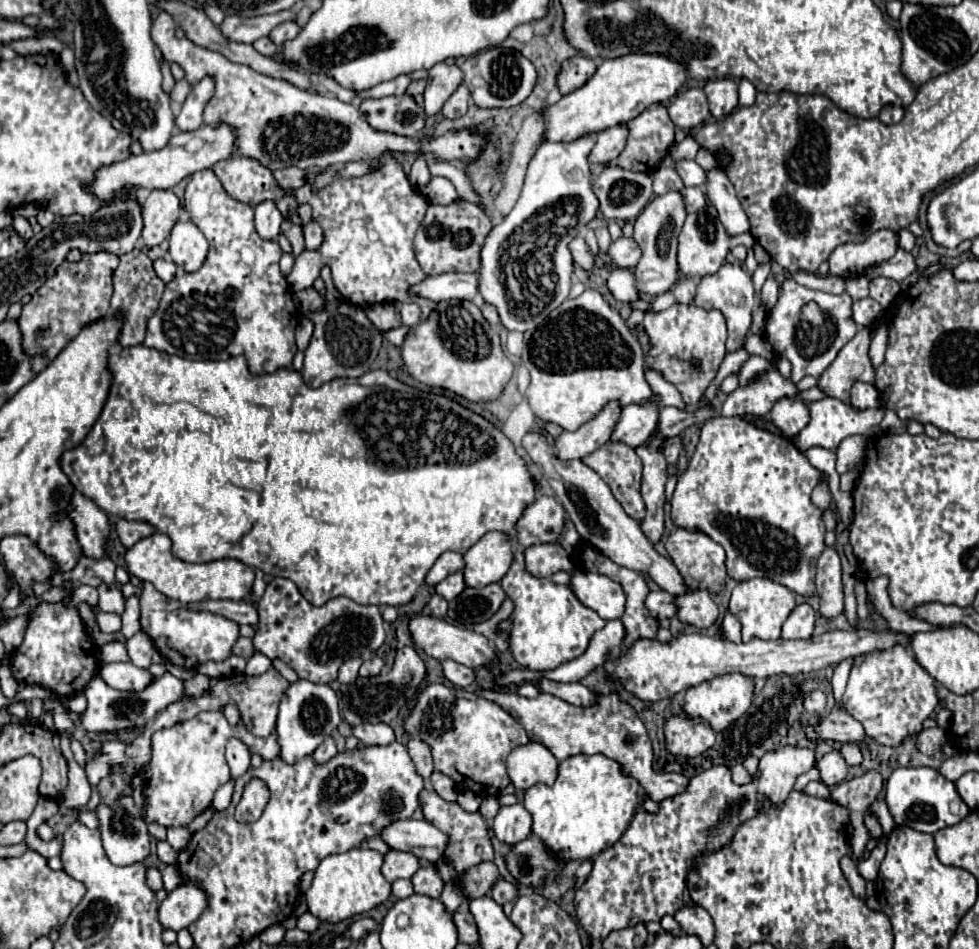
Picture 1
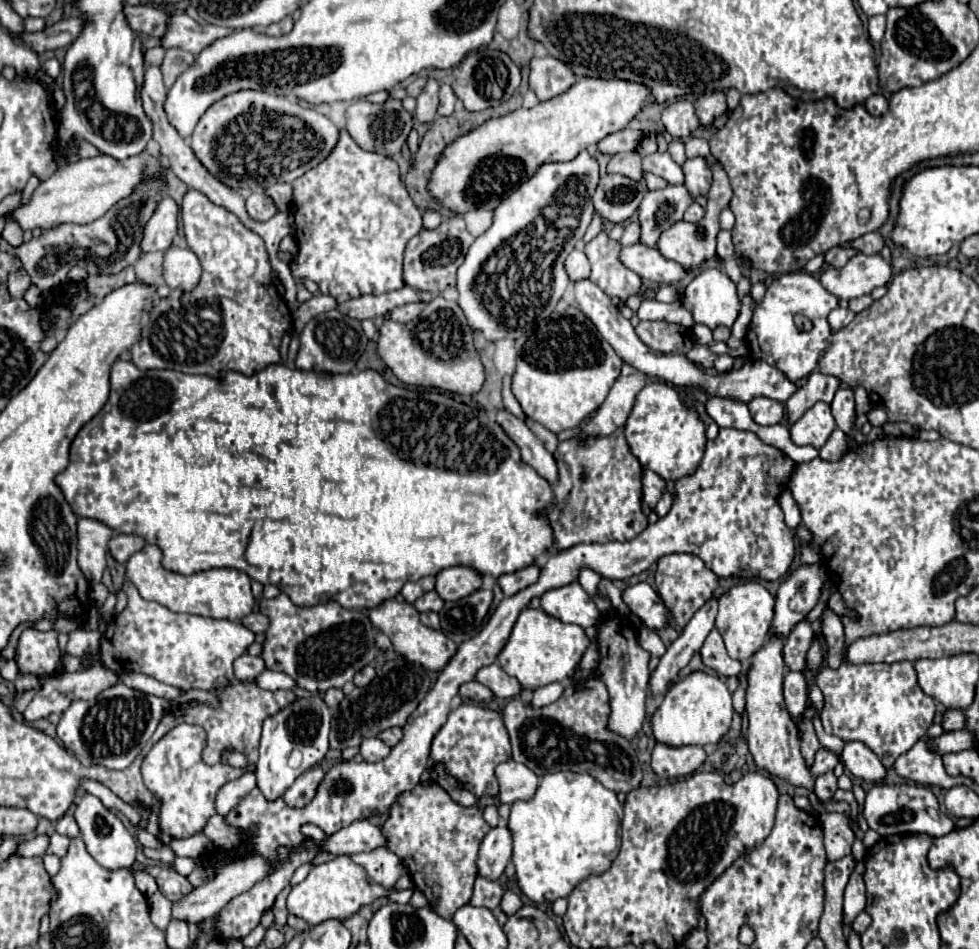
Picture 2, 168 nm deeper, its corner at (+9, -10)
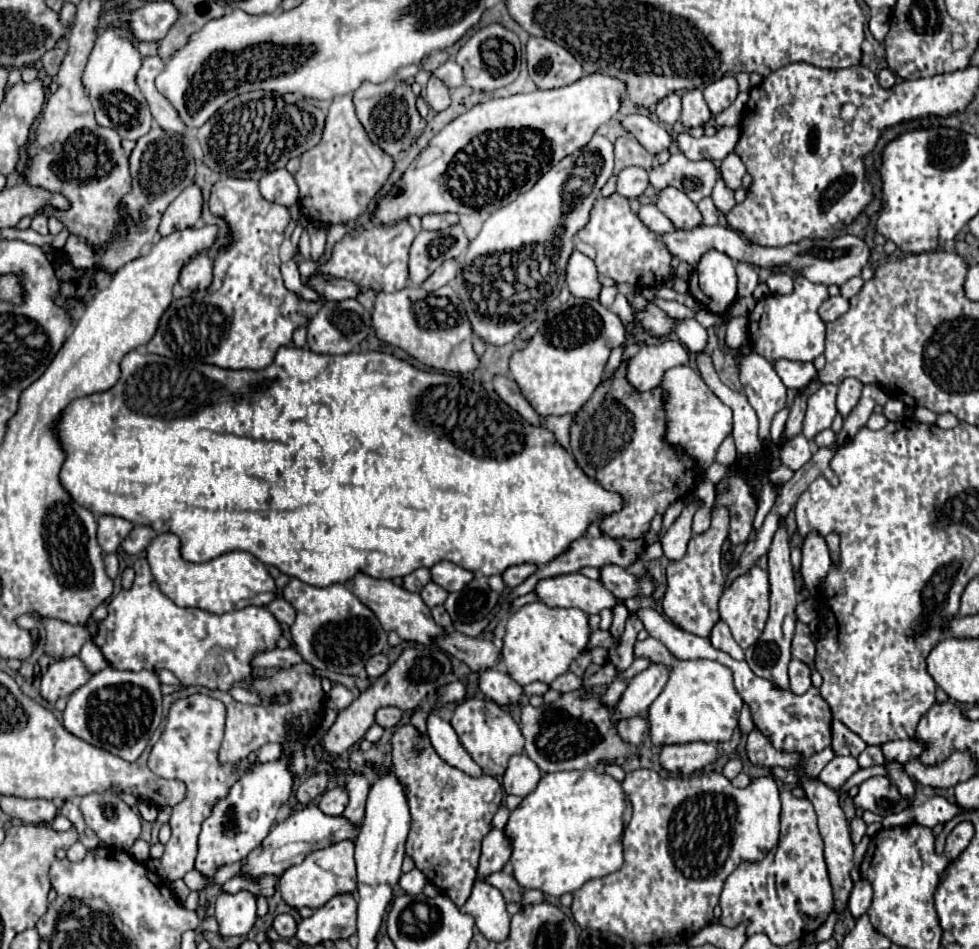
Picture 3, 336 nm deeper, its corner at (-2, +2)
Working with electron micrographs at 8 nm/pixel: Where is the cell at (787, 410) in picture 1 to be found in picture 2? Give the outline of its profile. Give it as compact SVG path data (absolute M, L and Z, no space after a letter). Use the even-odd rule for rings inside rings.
M758 397L748 403L750 415L758 425L776 425L784 421L784 405L766 397Z

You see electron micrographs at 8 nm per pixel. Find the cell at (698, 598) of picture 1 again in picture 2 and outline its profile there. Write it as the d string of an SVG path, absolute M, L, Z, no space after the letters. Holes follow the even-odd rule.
M636 583L628 587L622 597L628 603L630 611L638 615L648 629L662 631L672 621L672 613L648 583Z

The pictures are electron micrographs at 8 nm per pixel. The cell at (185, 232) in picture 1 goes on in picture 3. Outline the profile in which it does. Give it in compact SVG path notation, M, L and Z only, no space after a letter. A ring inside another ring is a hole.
M199 253L195 255L181 271L181 277L179 277L179 283L185 287L185 289L191 289L191 291L199 291L199 289L207 289L211 285L211 275L213 267L211 267L211 261L205 253Z

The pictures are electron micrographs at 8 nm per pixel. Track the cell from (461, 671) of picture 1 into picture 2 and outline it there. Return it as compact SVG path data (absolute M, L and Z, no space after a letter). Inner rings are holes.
M468 681L468 683L460 685L458 693L460 693L460 697L470 697L476 703L488 703L490 699L494 699L492 691L488 687L484 687L484 685L480 685L478 681Z

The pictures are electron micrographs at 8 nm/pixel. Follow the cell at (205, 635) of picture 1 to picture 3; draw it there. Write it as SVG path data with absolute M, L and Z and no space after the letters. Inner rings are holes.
M139 557L133 565L135 581L131 589L123 589L117 597L113 597L107 605L107 617L99 623L97 633L91 637L93 643L99 647L103 657L107 659L109 667L119 671L153 671L159 673L161 669L169 669L183 685L205 685L209 689L229 691L235 683L247 679L253 671L251 661L257 653L275 649L277 639L281 637L281 625L273 617L267 607L245 607L225 615L211 615L201 609L185 609L177 607L155 583L149 563L145 557Z

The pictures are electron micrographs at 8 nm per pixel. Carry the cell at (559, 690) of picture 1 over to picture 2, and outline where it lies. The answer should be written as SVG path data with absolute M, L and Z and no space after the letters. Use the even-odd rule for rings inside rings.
M496 663L480 669L480 673L476 675L476 681L486 685L496 697L502 697L502 699L512 699L524 691L524 687L514 677L504 673L504 669Z

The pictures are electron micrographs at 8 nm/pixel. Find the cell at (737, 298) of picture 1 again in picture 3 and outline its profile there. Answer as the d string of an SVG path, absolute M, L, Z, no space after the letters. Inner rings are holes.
M715 249L703 253L691 273L689 293L703 309L725 315L737 297L735 263Z

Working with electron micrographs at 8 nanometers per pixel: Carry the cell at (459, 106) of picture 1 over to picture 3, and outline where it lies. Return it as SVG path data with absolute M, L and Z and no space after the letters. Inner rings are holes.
M449 59L445 61L443 65L439 65L435 71L433 71L435 77L439 77L449 89L455 89L459 85L463 85L463 69L457 65L455 59Z

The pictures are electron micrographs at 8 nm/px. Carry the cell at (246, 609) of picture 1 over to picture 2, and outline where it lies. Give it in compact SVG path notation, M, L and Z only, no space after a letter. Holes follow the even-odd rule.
M252 611L242 619L244 627L248 627L252 633L264 633L264 629L268 627L268 619L260 613L260 611Z

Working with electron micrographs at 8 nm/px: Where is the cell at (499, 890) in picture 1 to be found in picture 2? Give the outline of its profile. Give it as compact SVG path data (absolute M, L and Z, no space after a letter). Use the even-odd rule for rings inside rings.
M504 891L504 897L502 897L502 901L500 901L500 909L502 909L506 915L512 915L512 913L516 913L520 907L522 907L520 897L518 897L516 893L512 893L512 891Z

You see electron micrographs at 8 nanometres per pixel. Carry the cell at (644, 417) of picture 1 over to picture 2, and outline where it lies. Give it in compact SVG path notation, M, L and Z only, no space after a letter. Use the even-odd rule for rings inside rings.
M648 383L634 401L630 417L624 423L624 435L632 455L644 469L652 469L666 481L694 473L704 455L706 427L692 407L686 407L678 391L666 383Z

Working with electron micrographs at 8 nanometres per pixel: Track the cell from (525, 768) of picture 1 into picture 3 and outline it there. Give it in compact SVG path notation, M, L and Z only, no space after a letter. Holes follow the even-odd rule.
M525 753L513 755L509 759L509 767L503 775L503 789L509 795L525 797L535 789L539 779L541 779L539 767Z

